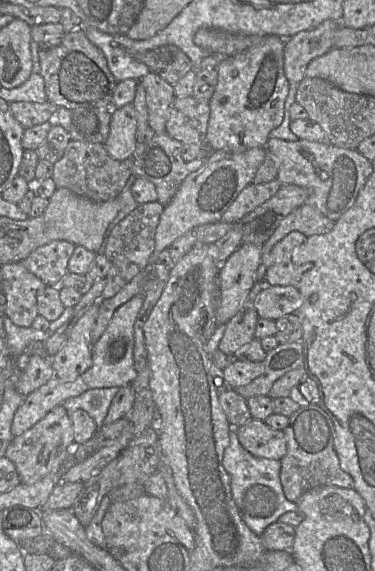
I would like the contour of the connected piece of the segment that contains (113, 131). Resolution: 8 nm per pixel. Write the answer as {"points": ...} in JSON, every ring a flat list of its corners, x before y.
{"points":[[133,104,114,109,105,143,108,154,119,161,132,157,137,147,136,131,137,119]]}

